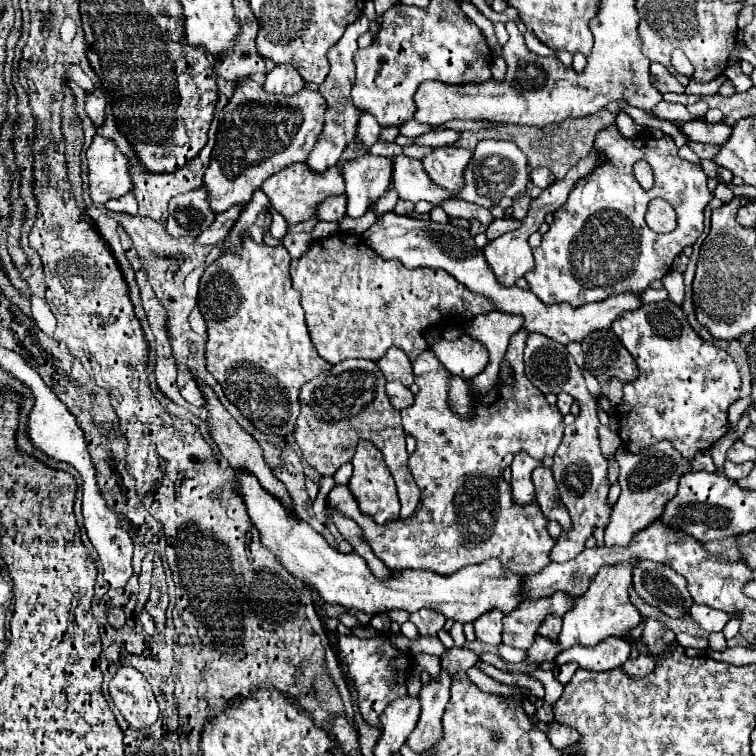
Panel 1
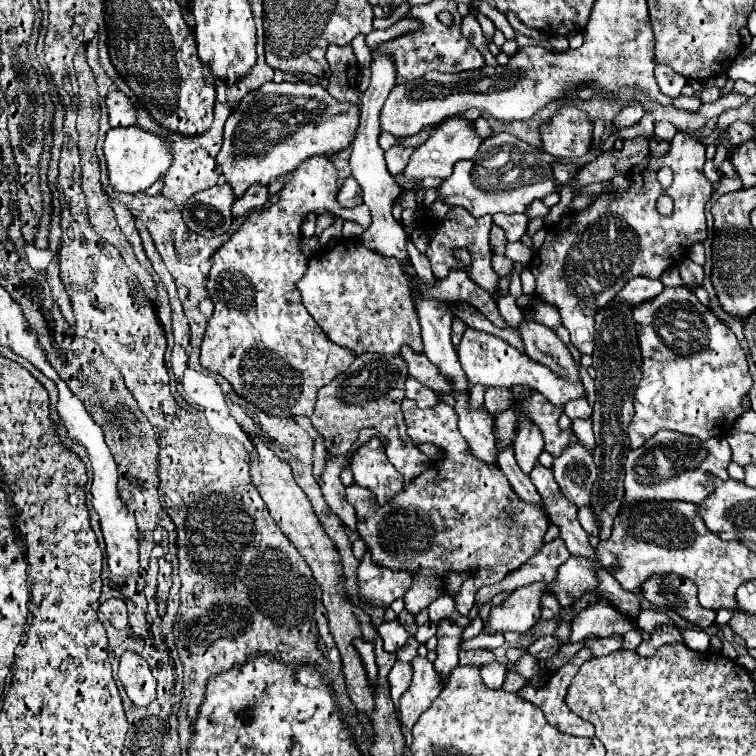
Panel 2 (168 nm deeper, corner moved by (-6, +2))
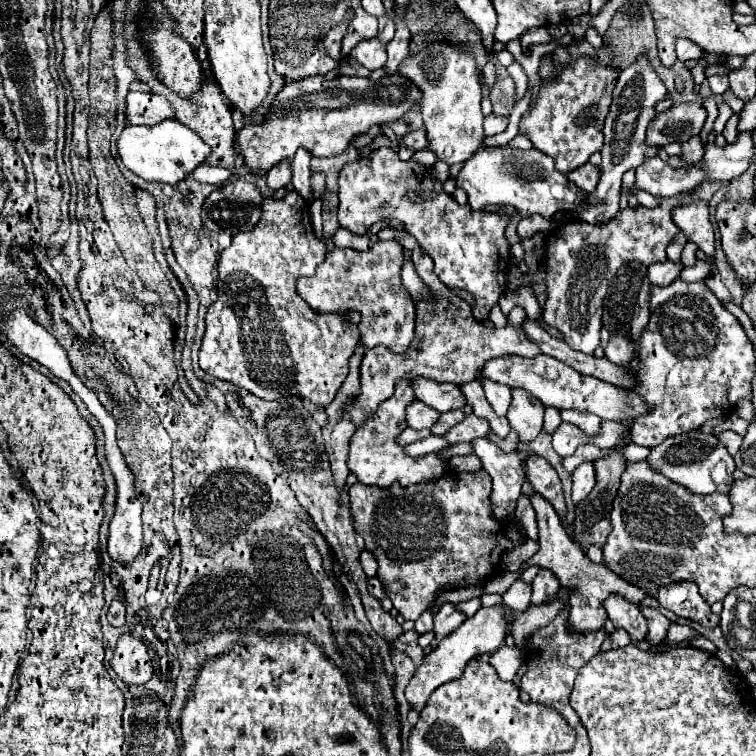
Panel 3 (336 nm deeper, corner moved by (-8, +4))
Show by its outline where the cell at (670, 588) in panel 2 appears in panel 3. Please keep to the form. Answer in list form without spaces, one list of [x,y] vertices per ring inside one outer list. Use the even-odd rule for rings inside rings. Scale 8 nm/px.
[[[676,581],[676,583],[664,585],[658,589],[656,599],[664,609],[684,619],[696,621],[702,627],[716,627],[720,623],[720,617],[712,613],[710,605],[700,597],[698,587],[692,581]]]

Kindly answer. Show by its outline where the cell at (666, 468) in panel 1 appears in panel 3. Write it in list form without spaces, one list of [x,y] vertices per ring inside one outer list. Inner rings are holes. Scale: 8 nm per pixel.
[[[702,431],[682,433],[664,439],[660,445],[650,449],[650,455],[646,463],[656,471],[662,473],[666,479],[672,479],[674,483],[686,487],[692,493],[698,495],[710,495],[710,493],[728,493],[734,483],[734,461],[728,449],[718,441],[716,435],[706,435]]]

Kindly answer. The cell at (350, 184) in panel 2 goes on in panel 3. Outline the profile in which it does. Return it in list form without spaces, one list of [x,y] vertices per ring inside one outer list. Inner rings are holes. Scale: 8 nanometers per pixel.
[[[378,149],[372,153],[372,163],[358,159],[346,163],[338,177],[340,205],[338,221],[352,233],[366,233],[368,227],[382,219],[398,219],[406,225],[422,249],[434,261],[434,273],[448,287],[466,289],[474,295],[474,317],[486,319],[490,309],[506,291],[506,269],[510,261],[510,247],[504,239],[508,217],[492,211],[472,211],[458,205],[452,195],[442,191],[442,183],[430,177],[430,169],[416,161],[400,161],[392,149]]]

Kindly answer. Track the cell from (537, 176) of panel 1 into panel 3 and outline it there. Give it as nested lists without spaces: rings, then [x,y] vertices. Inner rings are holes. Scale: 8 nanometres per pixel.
[[[584,163],[584,165],[580,165],[578,169],[566,173],[566,177],[568,177],[568,181],[576,183],[578,187],[582,187],[582,189],[588,191],[588,193],[596,189],[596,183],[598,183],[598,179],[600,179],[600,175],[598,175],[598,167],[594,167],[592,163]]]

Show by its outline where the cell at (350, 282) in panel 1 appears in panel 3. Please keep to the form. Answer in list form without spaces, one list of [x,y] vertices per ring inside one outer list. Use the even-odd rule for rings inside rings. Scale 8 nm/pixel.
[[[376,241],[366,253],[336,247],[318,265],[316,275],[296,281],[296,291],[320,315],[334,313],[352,323],[350,313],[358,311],[360,321],[356,327],[364,347],[386,345],[392,353],[404,353],[416,335],[416,305],[400,283],[400,267],[402,247],[396,241]]]

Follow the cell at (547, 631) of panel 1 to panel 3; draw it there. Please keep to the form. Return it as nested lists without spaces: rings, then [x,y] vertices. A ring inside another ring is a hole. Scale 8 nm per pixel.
[[[540,569],[536,579],[532,581],[532,605],[546,603],[558,591],[560,591],[560,583],[558,583],[556,575],[552,575],[552,571],[548,571],[548,569]]]

